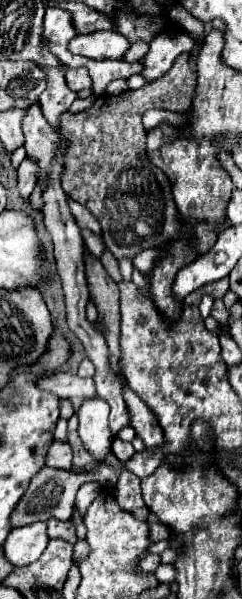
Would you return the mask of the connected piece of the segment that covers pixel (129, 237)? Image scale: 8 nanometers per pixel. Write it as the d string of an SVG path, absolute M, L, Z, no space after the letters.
M184 52L176 58L174 66L166 74L166 78L160 78L158 82L146 84L140 90L126 90L124 94L110 96L102 94L102 98L96 98L94 104L78 114L64 112L62 118L58 120L58 130L60 134L68 140L68 150L62 156L62 188L64 192L84 204L92 216L100 222L102 232L104 232L104 242L108 250L116 256L116 260L128 256L130 260L146 250L146 248L162 248L170 240L176 240L182 232L182 226L178 222L178 210L170 192L170 182L168 178L156 170L148 158L146 158L146 130L142 126L142 114L148 108L166 108L164 94L166 92L192 92L194 82L196 82L196 68L190 68L190 56L192 52Z

